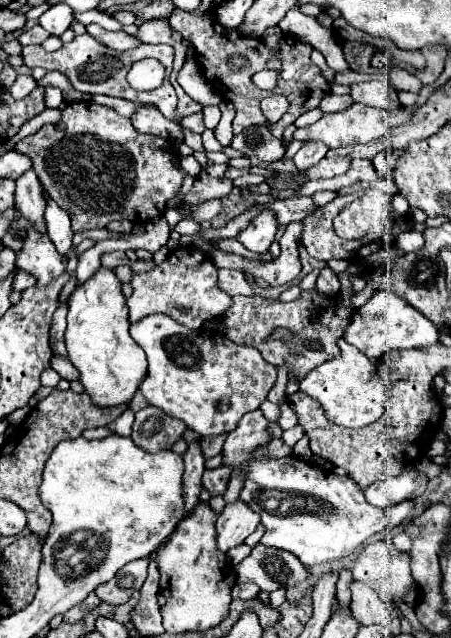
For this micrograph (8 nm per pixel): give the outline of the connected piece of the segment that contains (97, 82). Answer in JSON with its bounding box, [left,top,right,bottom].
[21,33,177,119]

